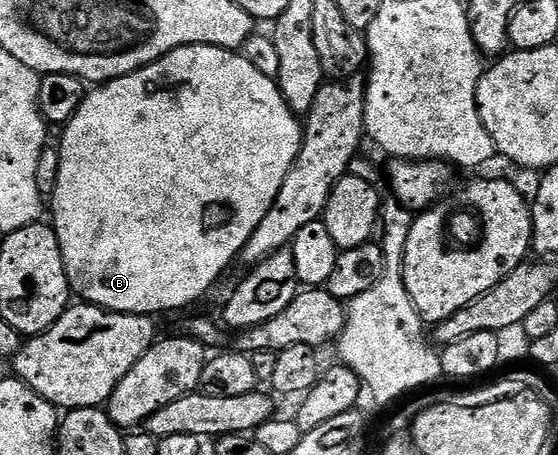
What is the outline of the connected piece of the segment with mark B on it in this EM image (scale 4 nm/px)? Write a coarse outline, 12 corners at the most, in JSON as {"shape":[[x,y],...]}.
{"shape":[[244,53],[90,89],[51,225],[72,293],[199,301],[303,126]]}

